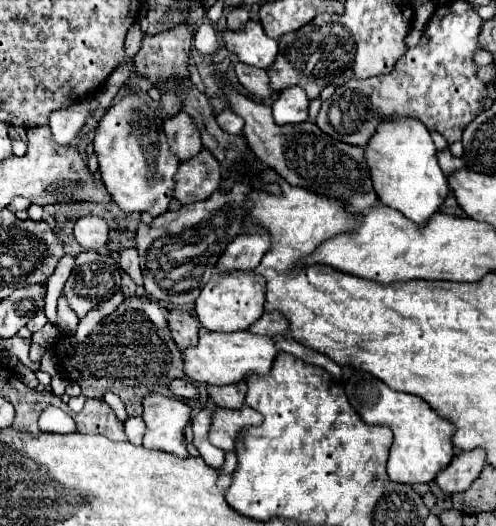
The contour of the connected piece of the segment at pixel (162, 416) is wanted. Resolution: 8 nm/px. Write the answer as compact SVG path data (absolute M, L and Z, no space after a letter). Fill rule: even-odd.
M151 394L143 402L143 420L147 424L143 446L169 452L179 458L189 456L185 450L183 428L191 420L191 408L183 400Z

